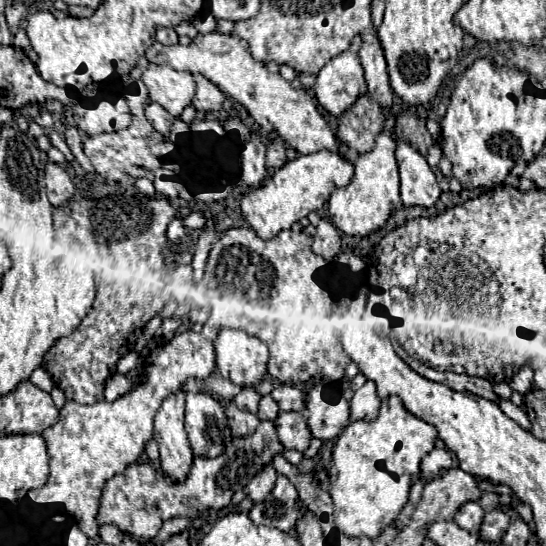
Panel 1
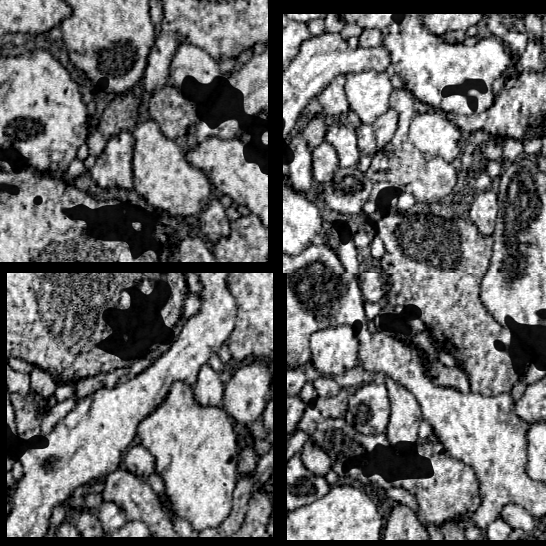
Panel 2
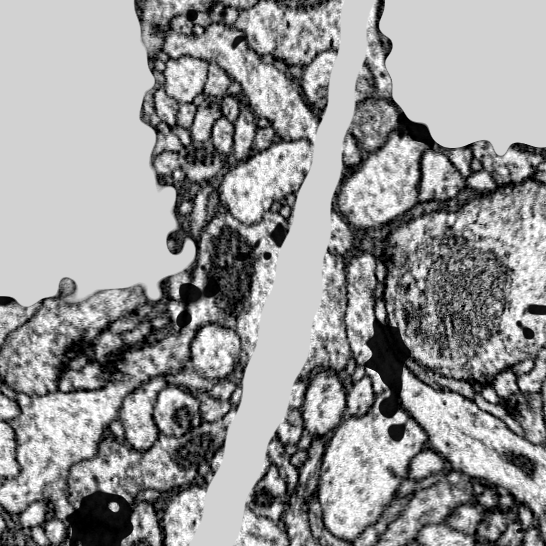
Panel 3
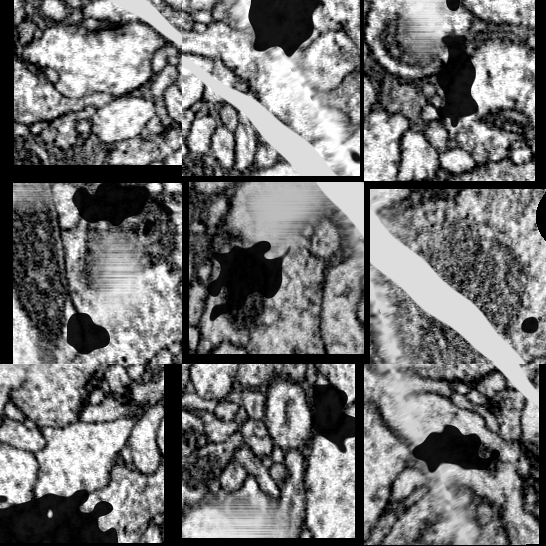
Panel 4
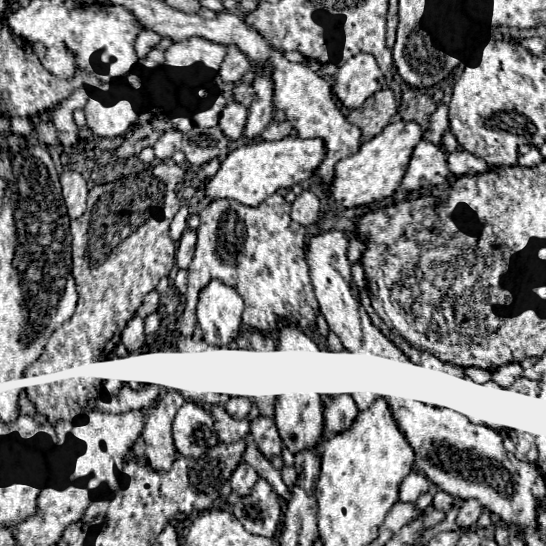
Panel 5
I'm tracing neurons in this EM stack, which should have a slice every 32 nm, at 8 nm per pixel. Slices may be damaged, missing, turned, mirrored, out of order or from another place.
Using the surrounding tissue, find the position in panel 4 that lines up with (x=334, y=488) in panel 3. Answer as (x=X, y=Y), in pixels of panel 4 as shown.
(x=321, y=510)

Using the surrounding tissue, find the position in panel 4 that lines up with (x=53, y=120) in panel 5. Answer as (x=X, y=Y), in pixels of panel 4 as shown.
(x=56, y=127)

